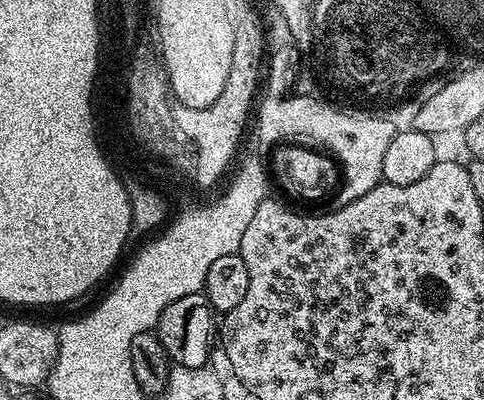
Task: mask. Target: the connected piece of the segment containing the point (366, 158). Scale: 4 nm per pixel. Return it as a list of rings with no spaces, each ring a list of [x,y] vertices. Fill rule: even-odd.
[[[277,74],[273,77],[275,87],[268,89],[260,98],[261,110],[256,110],[257,129],[262,133],[261,145],[268,147],[277,137],[301,137],[301,141],[317,141],[317,145],[329,145],[329,149],[339,153],[339,199],[331,205],[331,211],[347,207],[359,195],[367,195],[371,187],[380,185],[383,175],[383,158],[391,139],[399,132],[385,115],[376,118],[348,117],[334,112],[313,100],[292,100],[287,93],[287,85]]]

